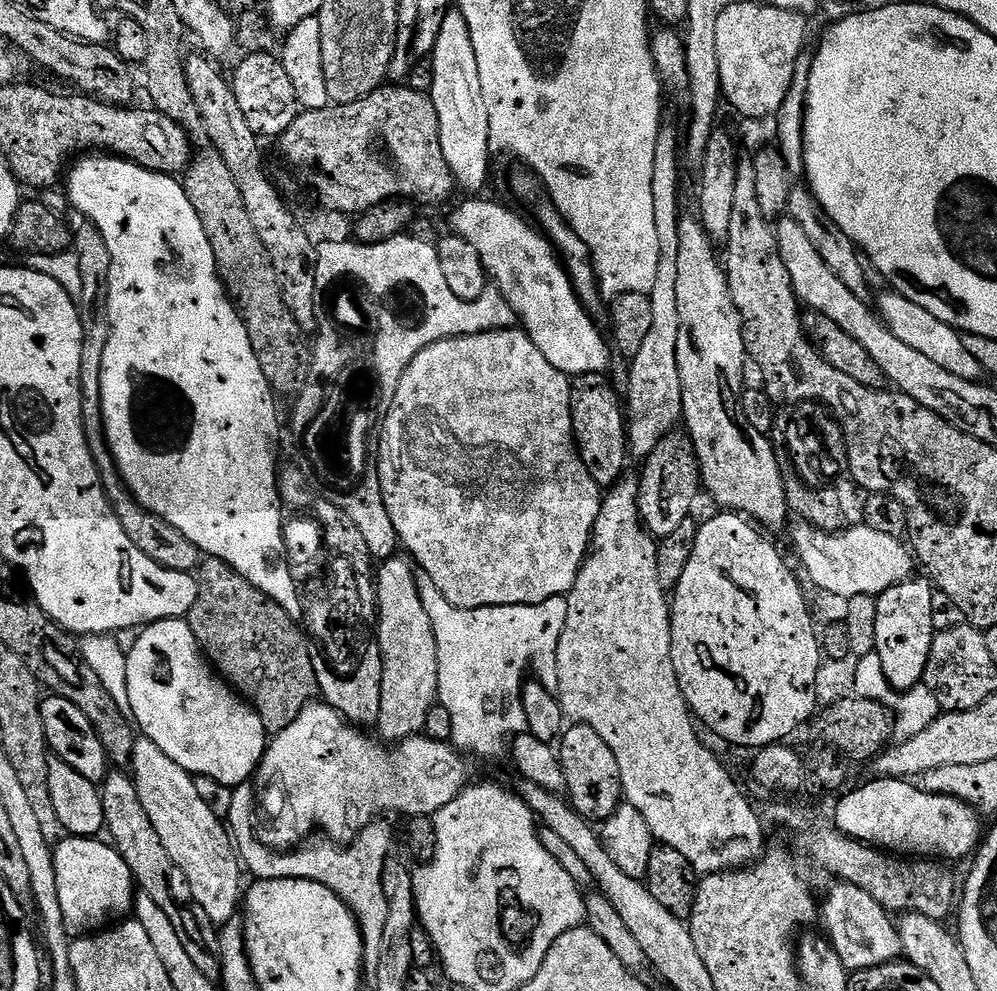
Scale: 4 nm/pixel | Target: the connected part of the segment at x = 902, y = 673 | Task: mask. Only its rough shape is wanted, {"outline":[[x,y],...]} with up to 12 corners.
{"outline":[[927,578],[876,597],[876,653],[897,692],[921,683],[934,629]]}

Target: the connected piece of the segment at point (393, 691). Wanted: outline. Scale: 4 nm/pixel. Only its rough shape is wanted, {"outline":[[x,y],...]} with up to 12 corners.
{"outline":[[411,559],[379,565],[379,739],[424,732],[438,646]]}

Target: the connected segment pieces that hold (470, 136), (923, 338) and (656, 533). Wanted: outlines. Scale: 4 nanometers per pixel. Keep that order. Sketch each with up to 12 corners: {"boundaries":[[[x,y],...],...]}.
{"boundaries":[[[459,10],[430,61],[442,158],[468,194],[488,180],[490,114]],[[895,290],[875,311],[894,338],[942,370],[976,380],[961,333]],[[673,430],[643,461],[640,517],[663,538],[702,492],[692,439]]]}

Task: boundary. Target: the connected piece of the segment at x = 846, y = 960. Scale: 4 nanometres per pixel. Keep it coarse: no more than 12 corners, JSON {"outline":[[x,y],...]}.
{"outline":[[836,882],[823,931],[849,973],[899,961],[897,921],[866,890]]}

